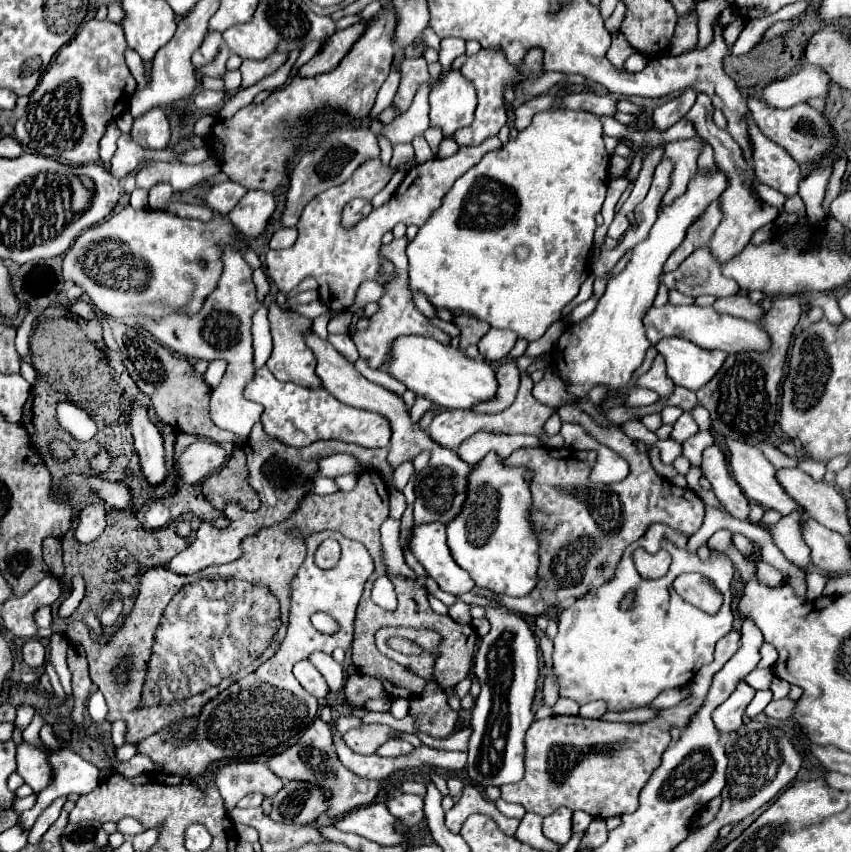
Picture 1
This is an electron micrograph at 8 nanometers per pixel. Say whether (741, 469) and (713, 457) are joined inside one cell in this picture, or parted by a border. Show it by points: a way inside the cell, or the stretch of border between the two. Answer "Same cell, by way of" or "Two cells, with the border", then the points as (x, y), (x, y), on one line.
Two cells, with the border (728, 463), (729, 470), (731, 470), (733, 478), (736, 480), (736, 483), (742, 488), (744, 495), (747, 496), (749, 500)

